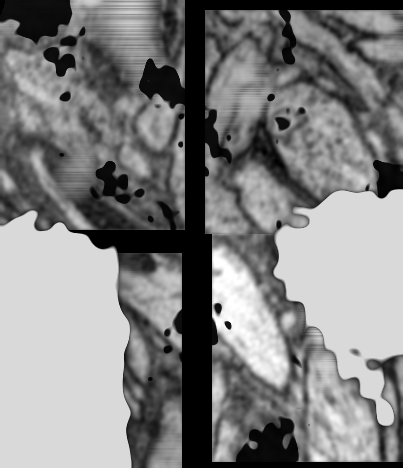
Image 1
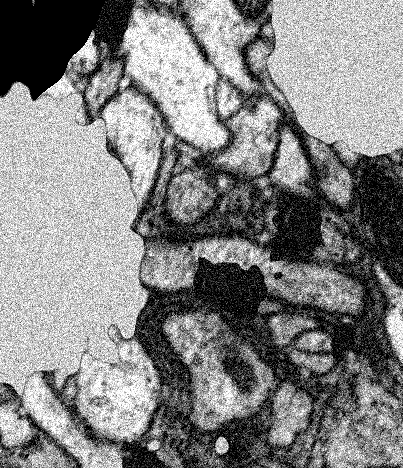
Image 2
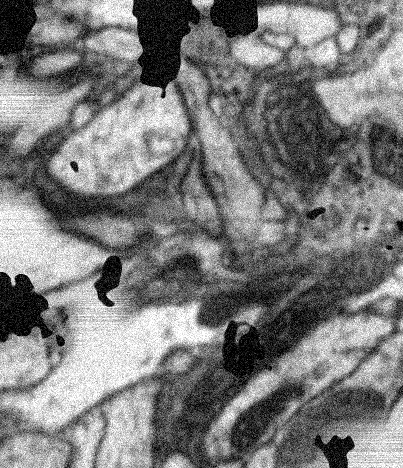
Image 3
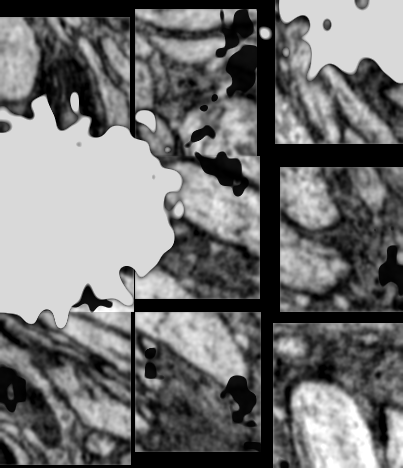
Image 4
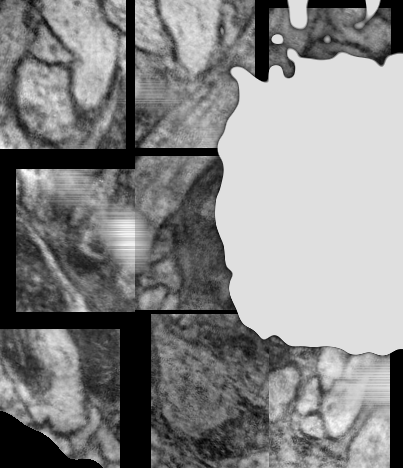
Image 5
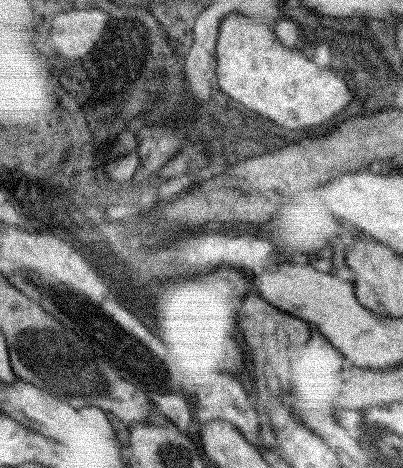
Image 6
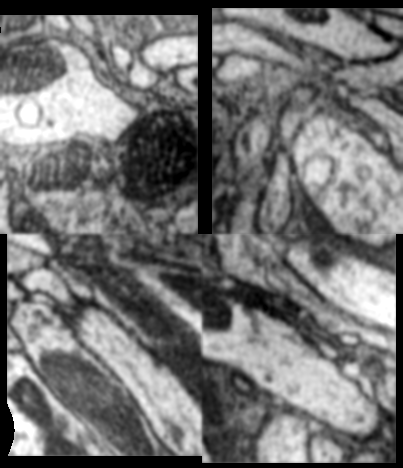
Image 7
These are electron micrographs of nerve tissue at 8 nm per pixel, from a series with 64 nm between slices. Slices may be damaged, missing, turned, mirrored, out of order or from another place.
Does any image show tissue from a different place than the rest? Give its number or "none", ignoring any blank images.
none

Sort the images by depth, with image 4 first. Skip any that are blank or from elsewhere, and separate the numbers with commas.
4, 1, 7, 3, 6, 5, 2

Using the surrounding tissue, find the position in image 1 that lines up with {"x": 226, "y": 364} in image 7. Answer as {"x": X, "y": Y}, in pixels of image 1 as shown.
{"x": 145, "y": 311}

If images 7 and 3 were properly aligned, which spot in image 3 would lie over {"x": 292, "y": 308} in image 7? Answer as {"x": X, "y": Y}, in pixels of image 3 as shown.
{"x": 138, "y": 289}

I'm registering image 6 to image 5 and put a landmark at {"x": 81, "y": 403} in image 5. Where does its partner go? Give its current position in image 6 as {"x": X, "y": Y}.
{"x": 11, "y": 218}

